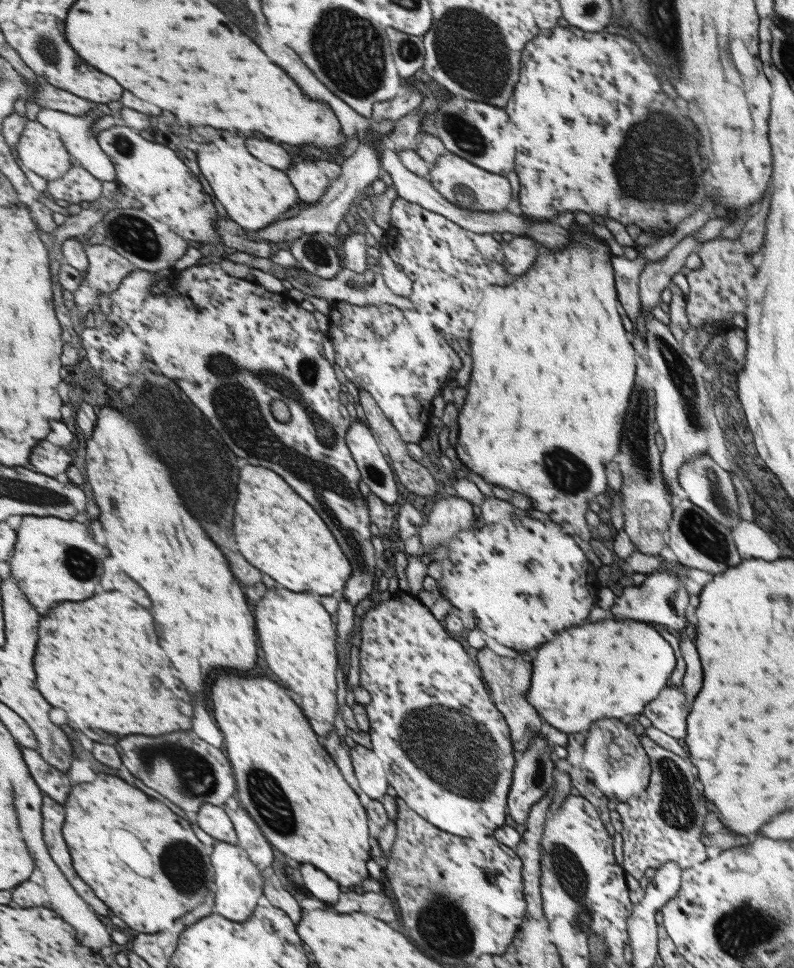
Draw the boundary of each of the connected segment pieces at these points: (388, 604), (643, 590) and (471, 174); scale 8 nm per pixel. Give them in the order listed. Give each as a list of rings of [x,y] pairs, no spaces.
[[[399,592],[392,595],[389,600],[382,600],[375,607],[366,612],[365,618],[361,621],[362,645],[360,645],[360,686],[371,695],[371,701],[365,705],[370,723],[369,734],[371,736],[372,750],[382,761],[386,768],[387,779],[390,785],[397,792],[397,797],[421,817],[425,817],[430,824],[436,825],[443,832],[454,833],[456,836],[478,840],[490,836],[506,824],[506,805],[512,786],[512,770],[516,766],[516,757],[512,750],[513,742],[510,742],[510,730],[506,726],[502,713],[496,710],[492,704],[486,686],[482,684],[480,668],[474,664],[474,660],[468,656],[464,646],[448,636],[448,632],[440,626],[440,622],[430,614],[419,600],[414,600],[412,594]]]
[[[660,570],[652,574],[647,574],[646,579],[640,586],[630,586],[623,590],[621,596],[616,597],[612,606],[612,614],[622,619],[630,621],[644,621],[646,623],[656,623],[682,631],[686,629],[686,608],[688,608],[690,597],[686,592],[683,579],[670,570]]]
[[[450,152],[438,158],[430,169],[432,186],[451,204],[462,209],[481,212],[503,212],[512,202],[512,187],[504,175],[488,172],[469,160]]]

